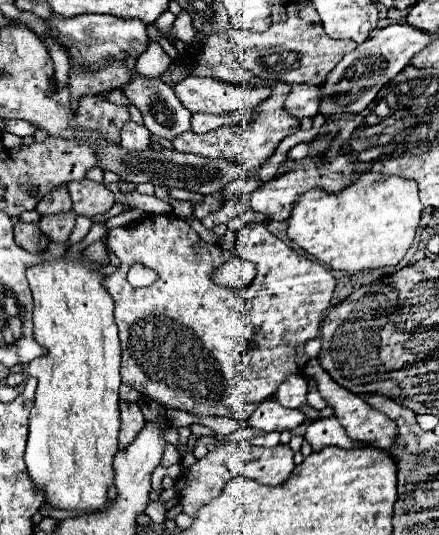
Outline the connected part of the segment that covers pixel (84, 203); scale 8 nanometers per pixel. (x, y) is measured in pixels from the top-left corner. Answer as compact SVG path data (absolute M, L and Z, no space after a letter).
M92 180L68 184L68 192L72 198L72 210L88 218L106 214L114 206L114 194L104 184L96 184Z

